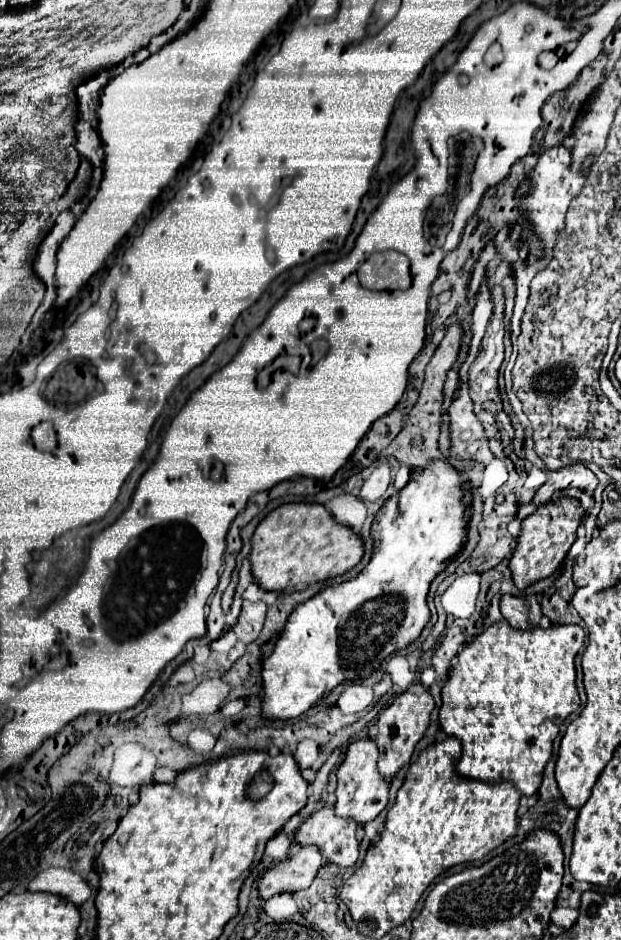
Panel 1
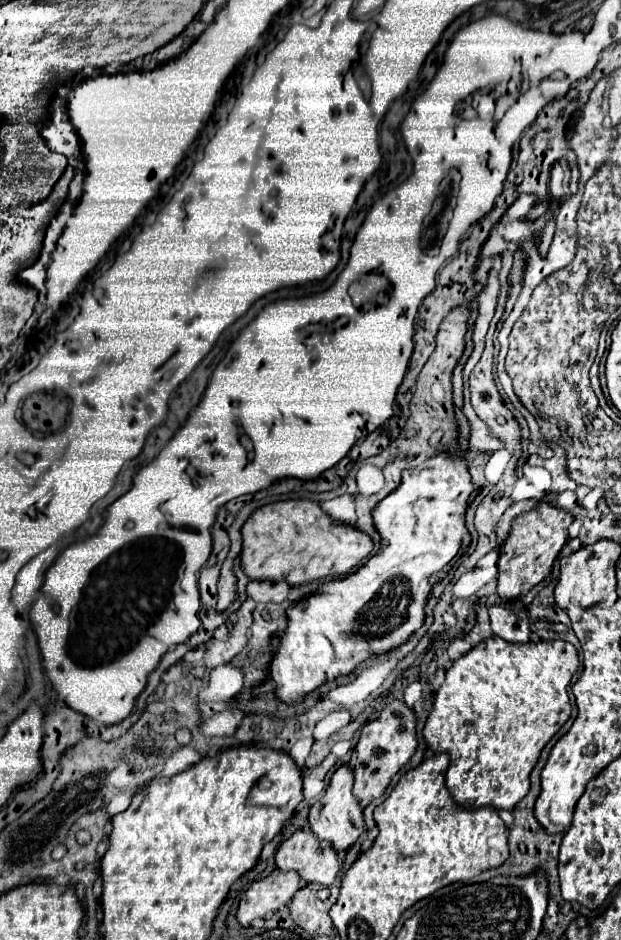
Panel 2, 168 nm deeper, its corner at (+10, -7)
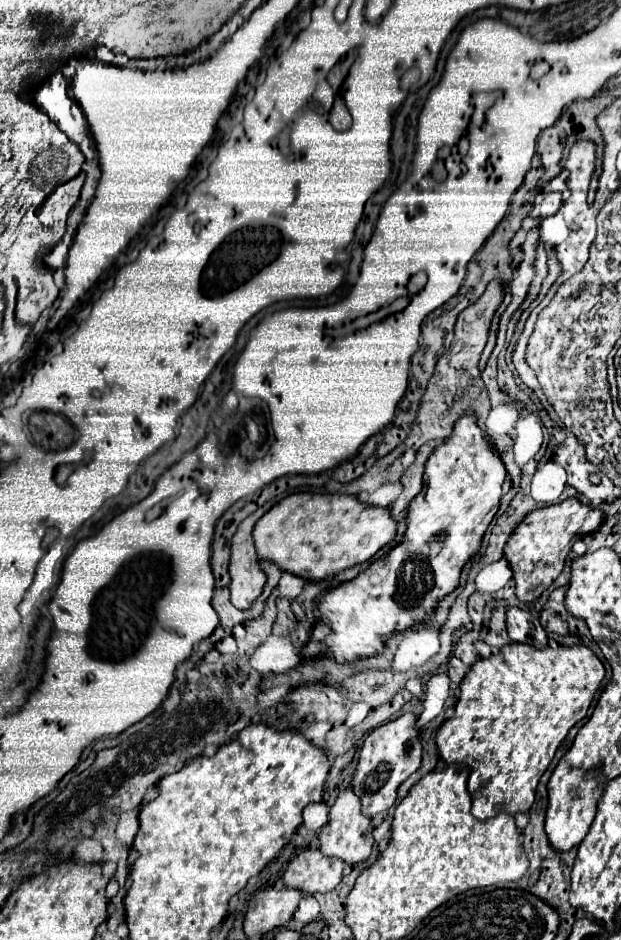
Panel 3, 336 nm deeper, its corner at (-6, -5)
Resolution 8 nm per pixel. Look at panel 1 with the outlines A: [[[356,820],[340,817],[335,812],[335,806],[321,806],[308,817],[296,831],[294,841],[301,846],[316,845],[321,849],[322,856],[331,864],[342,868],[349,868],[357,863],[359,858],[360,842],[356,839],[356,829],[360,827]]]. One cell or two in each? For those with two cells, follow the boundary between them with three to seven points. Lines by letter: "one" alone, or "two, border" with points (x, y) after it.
A: one

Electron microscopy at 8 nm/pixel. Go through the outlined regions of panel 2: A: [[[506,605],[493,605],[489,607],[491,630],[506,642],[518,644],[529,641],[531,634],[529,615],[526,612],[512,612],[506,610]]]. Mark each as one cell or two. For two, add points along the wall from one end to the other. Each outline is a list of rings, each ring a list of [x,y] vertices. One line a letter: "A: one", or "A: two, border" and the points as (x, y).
A: one

